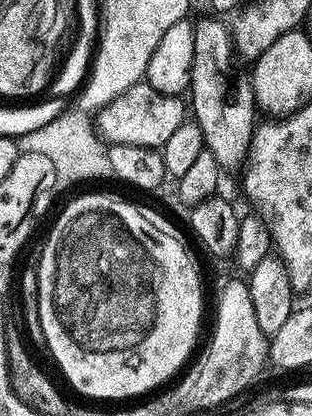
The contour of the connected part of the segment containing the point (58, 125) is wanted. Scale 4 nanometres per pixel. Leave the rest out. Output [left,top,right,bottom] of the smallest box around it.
[17,112,112,186]

